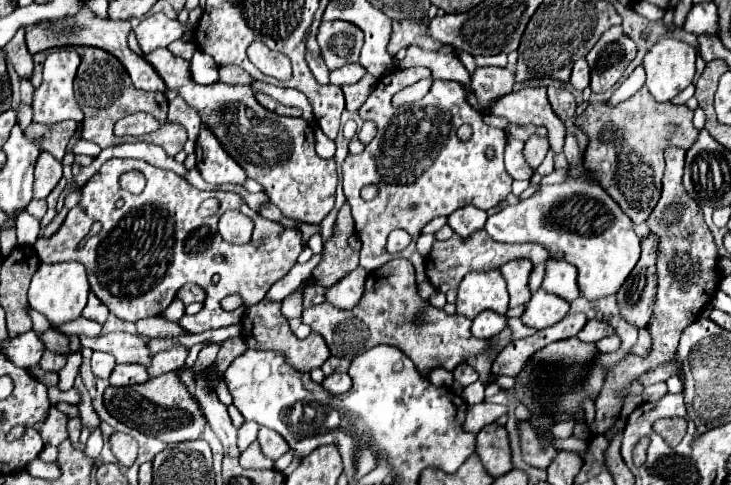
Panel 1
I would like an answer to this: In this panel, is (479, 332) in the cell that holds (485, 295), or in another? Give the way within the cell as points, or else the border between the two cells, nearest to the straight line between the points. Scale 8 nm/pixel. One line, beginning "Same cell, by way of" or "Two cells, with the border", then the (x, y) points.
Two cells, with the border (471, 321), (474, 321), (474, 318), (477, 318), (478, 314), (484, 310), (492, 309), (494, 312), (506, 315)

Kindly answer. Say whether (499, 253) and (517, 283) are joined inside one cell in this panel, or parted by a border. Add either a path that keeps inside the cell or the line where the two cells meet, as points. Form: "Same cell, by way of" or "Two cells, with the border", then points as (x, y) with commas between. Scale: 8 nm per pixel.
Two cells, with the border (500, 269), (504, 264), (507, 264), (512, 260), (519, 260), (522, 258), (531, 260), (533, 265)

